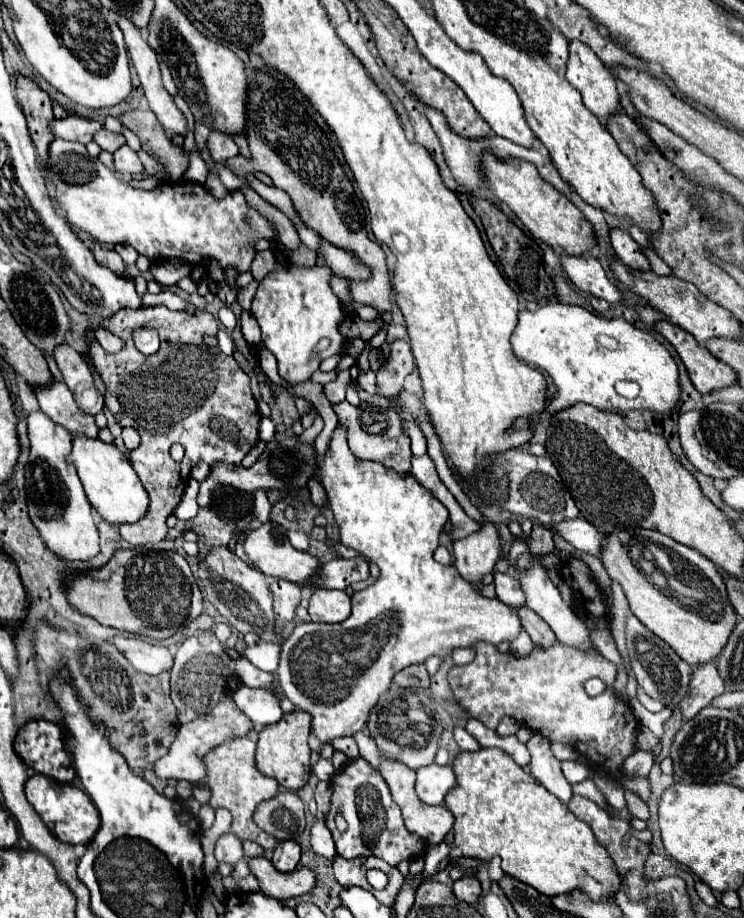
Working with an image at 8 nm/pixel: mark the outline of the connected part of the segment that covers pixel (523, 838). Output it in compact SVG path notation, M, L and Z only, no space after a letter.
M501 749L461 751L451 763L451 769L457 777L457 785L445 795L445 807L449 807L455 817L455 843L451 847L451 857L473 857L481 861L499 857L501 869L507 875L535 887L549 897L581 889L595 901L601 901L603 897L611 897L615 893L619 887L619 875L613 869L615 865L607 851L595 841L589 825L579 821L557 797L553 797L533 775L521 769L507 753Z

